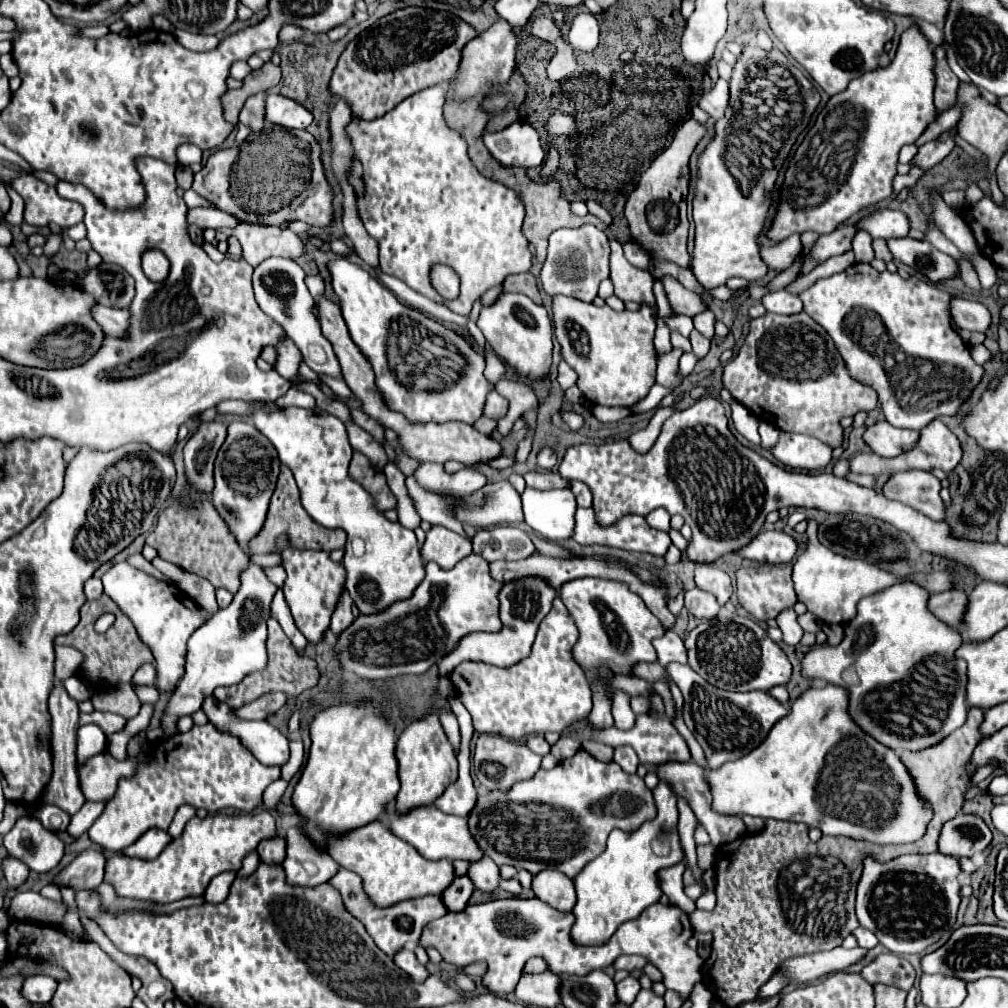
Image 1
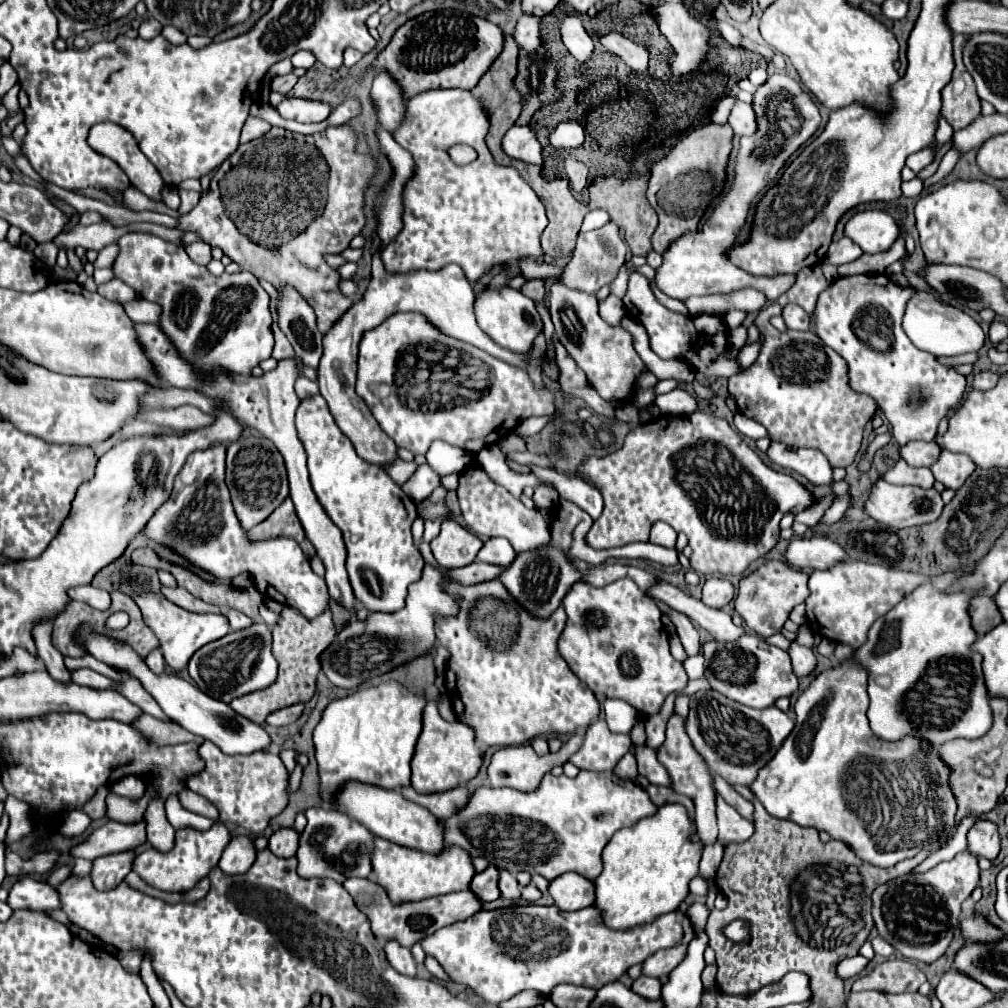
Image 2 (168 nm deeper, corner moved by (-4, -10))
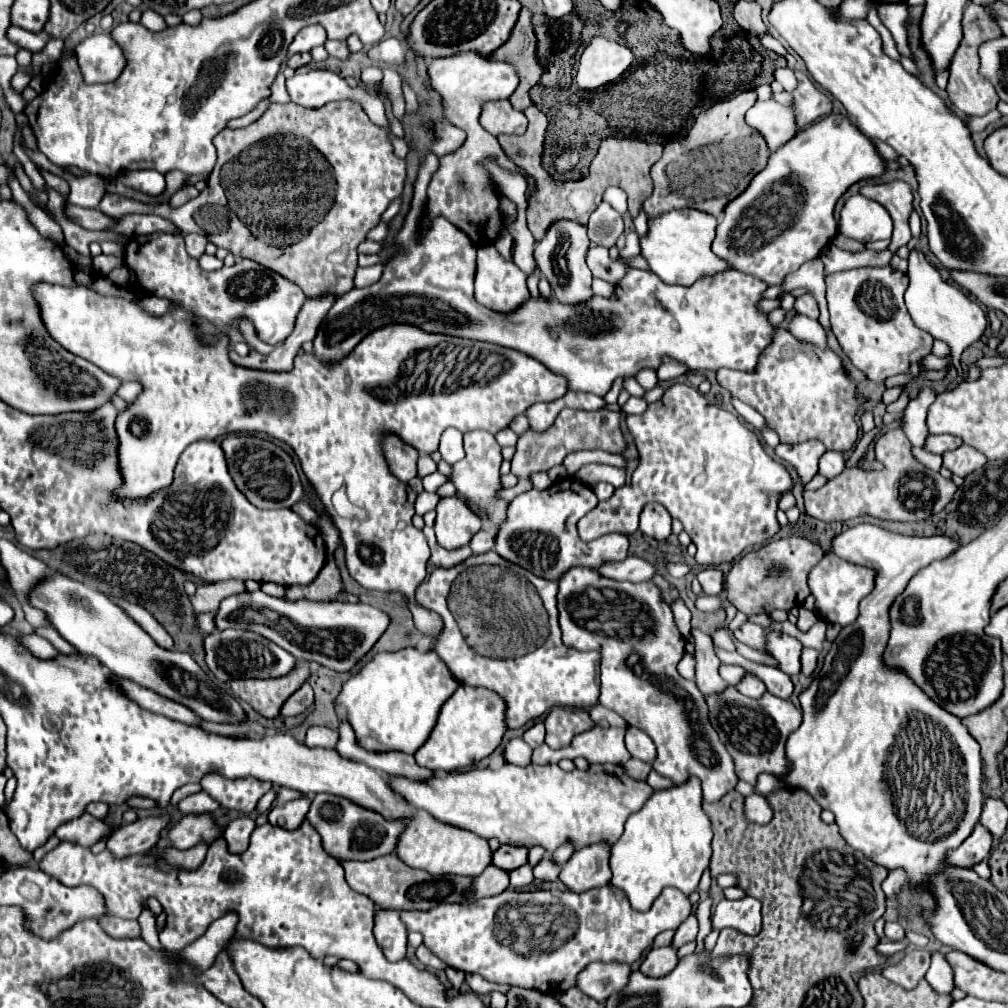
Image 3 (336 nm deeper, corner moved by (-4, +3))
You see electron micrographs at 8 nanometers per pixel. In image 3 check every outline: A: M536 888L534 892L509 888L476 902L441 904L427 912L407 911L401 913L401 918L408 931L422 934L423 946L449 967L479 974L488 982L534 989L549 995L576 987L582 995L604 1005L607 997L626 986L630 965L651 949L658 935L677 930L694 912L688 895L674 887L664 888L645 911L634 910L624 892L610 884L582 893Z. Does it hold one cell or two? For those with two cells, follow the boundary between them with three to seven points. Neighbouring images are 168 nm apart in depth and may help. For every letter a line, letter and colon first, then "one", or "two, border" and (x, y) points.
A: two, border (629, 965), (618, 962), (592, 961), (575, 976), (575, 986)

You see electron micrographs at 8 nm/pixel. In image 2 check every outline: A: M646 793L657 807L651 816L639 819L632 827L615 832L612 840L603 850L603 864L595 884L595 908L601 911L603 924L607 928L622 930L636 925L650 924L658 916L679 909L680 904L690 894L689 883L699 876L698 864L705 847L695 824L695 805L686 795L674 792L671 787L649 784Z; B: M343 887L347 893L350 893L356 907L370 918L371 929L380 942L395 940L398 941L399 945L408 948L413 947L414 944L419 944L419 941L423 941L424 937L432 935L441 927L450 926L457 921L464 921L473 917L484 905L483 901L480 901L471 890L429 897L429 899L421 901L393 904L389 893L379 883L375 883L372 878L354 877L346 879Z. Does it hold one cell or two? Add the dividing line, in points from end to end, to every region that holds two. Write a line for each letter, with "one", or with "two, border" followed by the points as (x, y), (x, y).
A: two, border (657, 808), (668, 802), (678, 802), (685, 807), (687, 814), (694, 821)
B: one

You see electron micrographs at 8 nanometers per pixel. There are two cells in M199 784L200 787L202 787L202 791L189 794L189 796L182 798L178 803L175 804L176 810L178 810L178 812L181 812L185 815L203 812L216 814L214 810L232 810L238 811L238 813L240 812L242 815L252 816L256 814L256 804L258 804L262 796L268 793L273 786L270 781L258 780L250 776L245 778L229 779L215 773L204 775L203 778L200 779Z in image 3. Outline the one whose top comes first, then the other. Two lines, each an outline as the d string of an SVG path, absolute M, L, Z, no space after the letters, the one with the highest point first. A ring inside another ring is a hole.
M215 773L204 775L199 784L202 791L220 804L220 810L238 811L251 816L256 814L256 804L273 786L270 781L250 776L229 779Z
M200 791L194 794L189 794L185 798L179 800L175 804L176 810L182 814L190 813L211 813L216 814L214 810L220 810L220 804L213 800L206 792Z

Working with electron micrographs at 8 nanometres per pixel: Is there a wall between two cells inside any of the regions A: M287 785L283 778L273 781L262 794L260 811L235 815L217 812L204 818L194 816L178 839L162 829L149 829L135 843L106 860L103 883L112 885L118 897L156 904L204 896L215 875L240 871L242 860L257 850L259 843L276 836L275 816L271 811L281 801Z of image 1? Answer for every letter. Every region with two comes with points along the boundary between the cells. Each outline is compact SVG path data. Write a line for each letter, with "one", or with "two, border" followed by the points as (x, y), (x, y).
A: two, border (172, 837), (156, 856), (151, 859), (120, 854)

